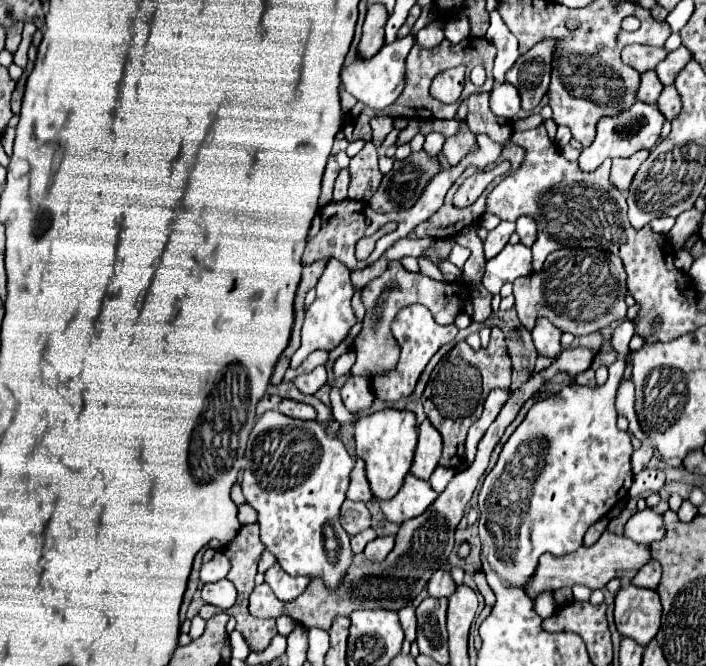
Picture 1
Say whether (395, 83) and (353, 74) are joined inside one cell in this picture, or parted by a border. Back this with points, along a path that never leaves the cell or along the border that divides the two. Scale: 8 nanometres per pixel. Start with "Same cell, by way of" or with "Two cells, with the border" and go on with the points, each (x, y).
Same cell, by way of (364, 77)

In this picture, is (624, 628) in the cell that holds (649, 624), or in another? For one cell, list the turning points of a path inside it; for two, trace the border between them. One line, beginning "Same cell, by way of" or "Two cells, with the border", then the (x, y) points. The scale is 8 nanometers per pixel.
Same cell, by way of (639, 632)

